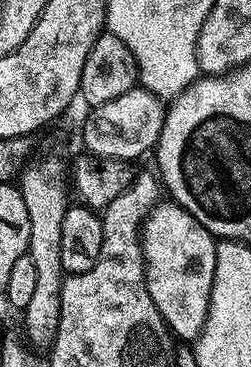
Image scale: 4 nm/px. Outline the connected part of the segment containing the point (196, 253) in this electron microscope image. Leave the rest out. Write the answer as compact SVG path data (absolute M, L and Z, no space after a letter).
M174 201L154 204L143 220L143 276L147 279L149 297L153 297L153 305L168 328L183 338L180 340L194 340L207 319L207 306L211 304L211 286L215 276L216 242L216 236L211 235L209 229L197 221L197 217Z

